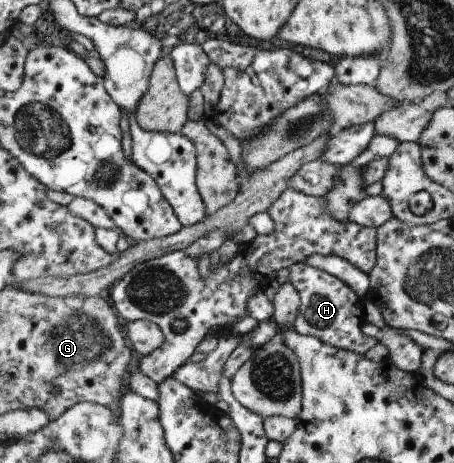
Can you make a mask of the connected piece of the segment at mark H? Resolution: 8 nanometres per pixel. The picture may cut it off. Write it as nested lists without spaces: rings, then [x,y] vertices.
[[[297,263],[289,268],[289,280],[300,292],[302,303],[299,309],[294,328],[303,336],[313,335],[323,342],[336,347],[367,354],[380,340],[368,337],[362,329],[365,323],[364,301],[362,296],[355,292],[339,277],[333,276],[324,270],[312,267],[307,263]]]

